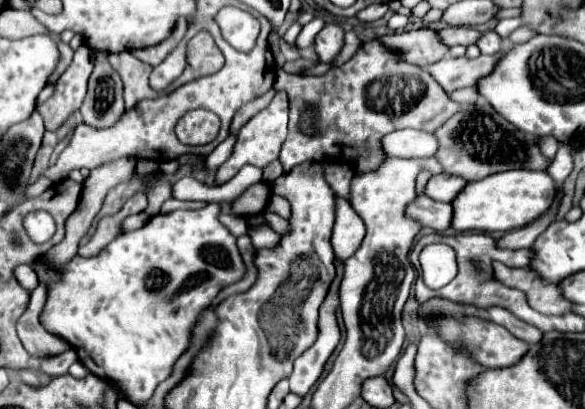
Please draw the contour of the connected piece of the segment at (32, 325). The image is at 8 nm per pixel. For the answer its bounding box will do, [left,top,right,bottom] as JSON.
[16,282,70,356]

